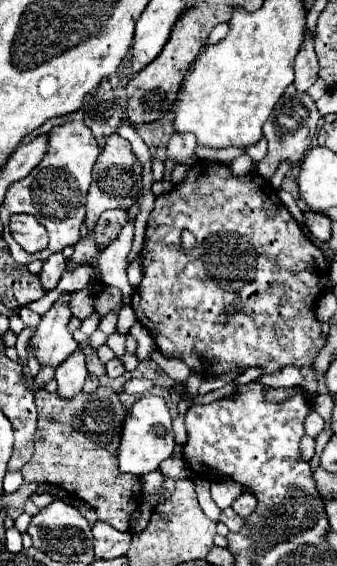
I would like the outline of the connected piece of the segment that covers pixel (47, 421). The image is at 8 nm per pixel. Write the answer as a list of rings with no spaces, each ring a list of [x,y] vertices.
[[[99,387],[95,393],[77,393],[71,401],[63,401],[57,393],[45,389],[35,391],[37,405],[37,433],[35,453],[21,475],[25,483],[49,483],[89,503],[99,521],[109,523],[119,531],[129,531],[135,505],[141,505],[139,477],[121,473],[117,469],[117,449],[121,425],[127,411],[123,409],[117,391]]]

